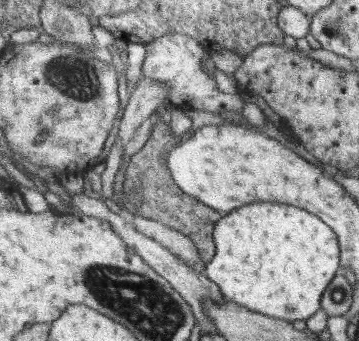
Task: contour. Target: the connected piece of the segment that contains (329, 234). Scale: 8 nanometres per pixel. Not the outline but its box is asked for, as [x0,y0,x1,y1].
[206,202,342,322]

